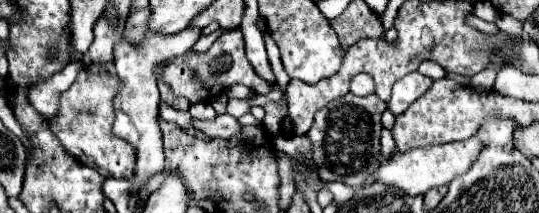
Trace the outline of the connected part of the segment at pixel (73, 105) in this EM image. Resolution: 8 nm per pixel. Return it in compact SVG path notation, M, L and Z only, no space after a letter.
M91 62L81 66L71 88L61 92L59 110L53 118L47 118L51 132L59 138L67 154L77 158L89 168L95 168L103 176L121 178L133 176L133 148L111 134L113 116L113 92L117 92L117 74L113 62Z

